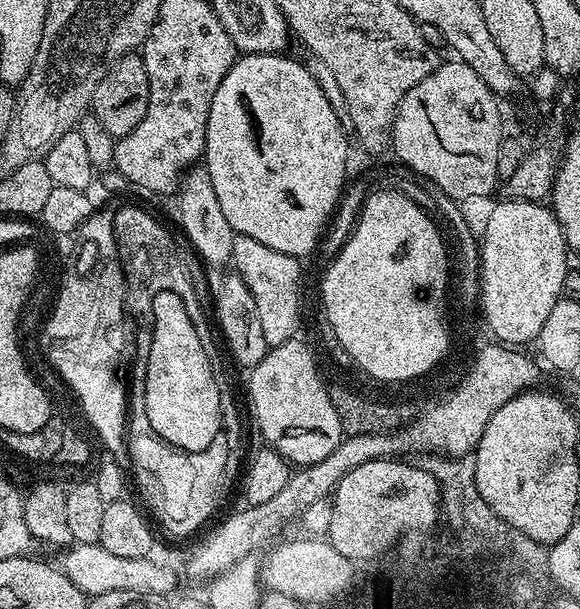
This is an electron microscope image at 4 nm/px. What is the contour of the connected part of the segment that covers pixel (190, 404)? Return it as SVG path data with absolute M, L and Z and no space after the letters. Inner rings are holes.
M160 293L156 297L156 345L152 345L152 369L148 369L148 417L150 425L156 425L168 441L176 441L176 445L188 445L188 449L200 449L200 445L208 445L216 437L221 436L220 399L218 383L214 379L214 371L210 367L210 359L206 359L206 351L200 349L200 340L196 341L196 333L192 333L192 325L188 325L188 313L184 313L184 305L172 297L172 293Z

